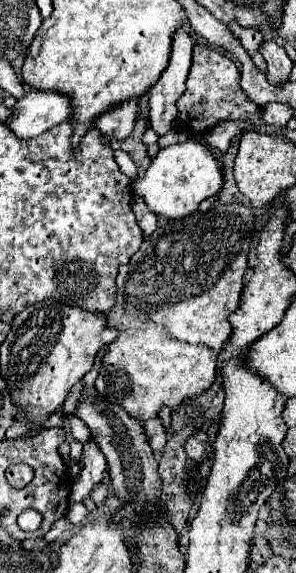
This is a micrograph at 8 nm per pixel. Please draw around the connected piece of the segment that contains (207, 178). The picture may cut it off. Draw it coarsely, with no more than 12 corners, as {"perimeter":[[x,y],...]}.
{"perimeter":[[204,135],[168,145],[134,183],[148,209],[182,219],[224,171]]}

